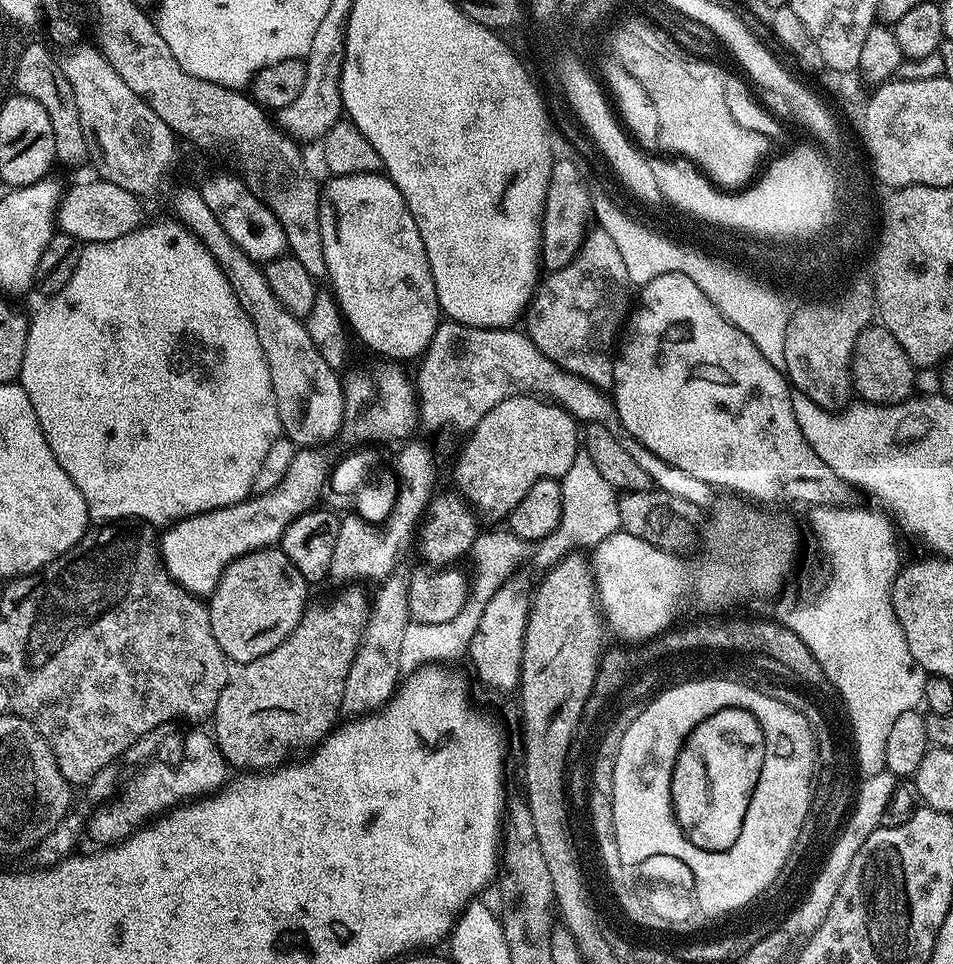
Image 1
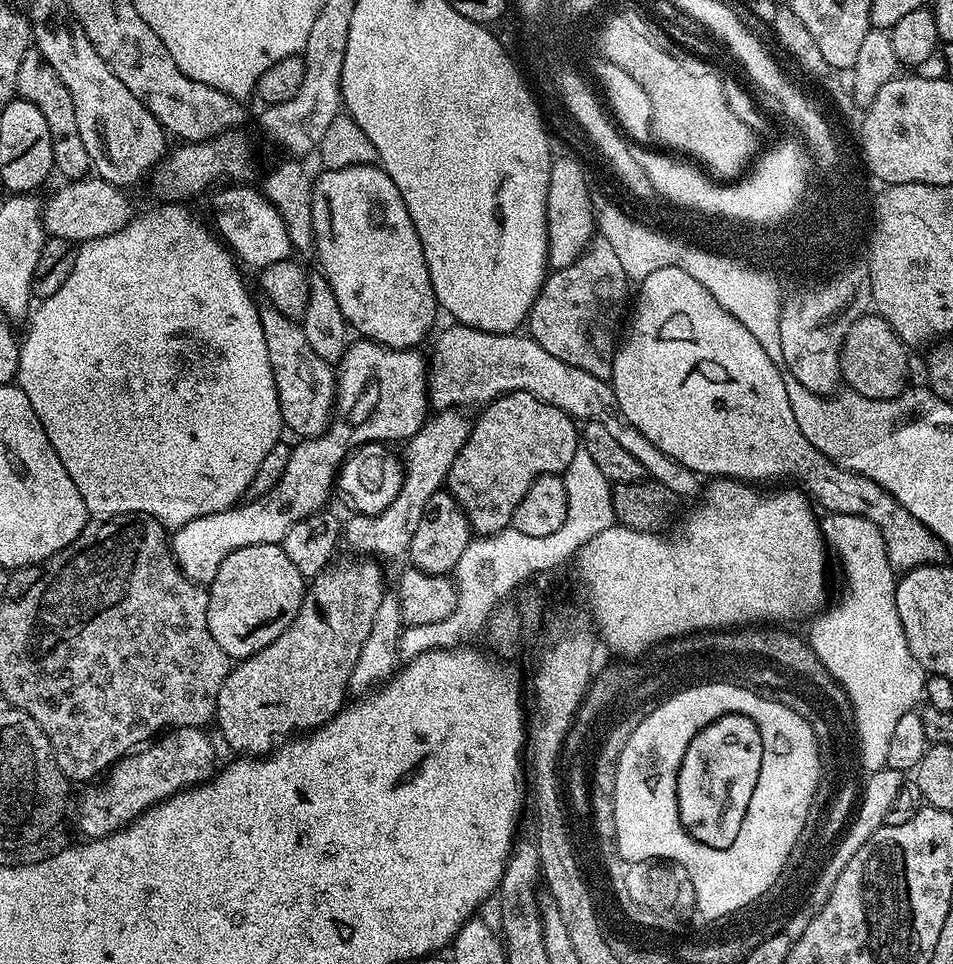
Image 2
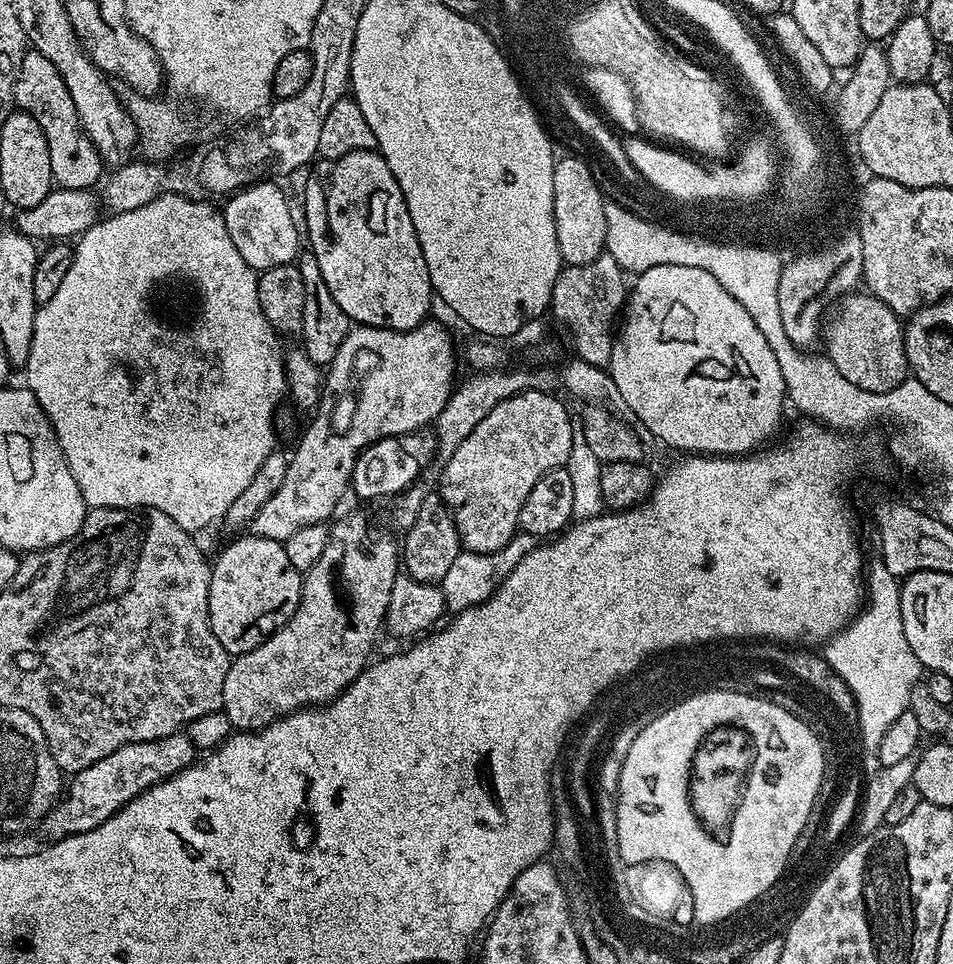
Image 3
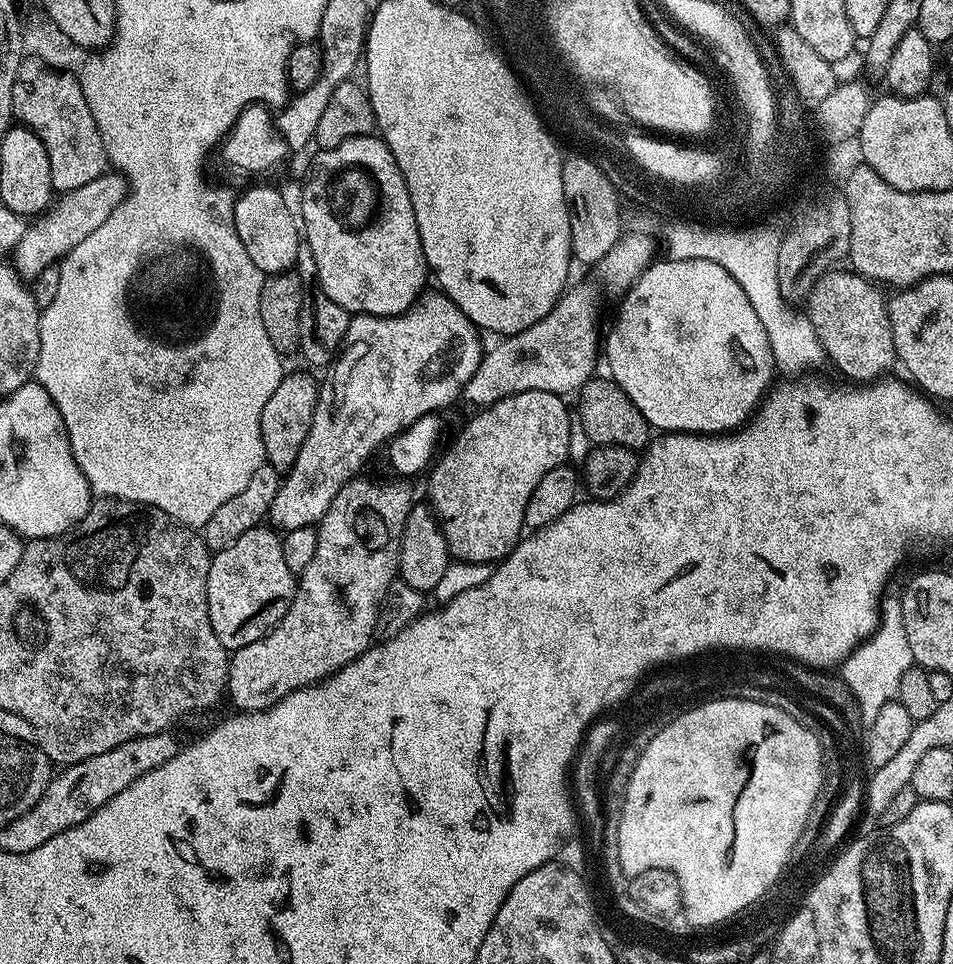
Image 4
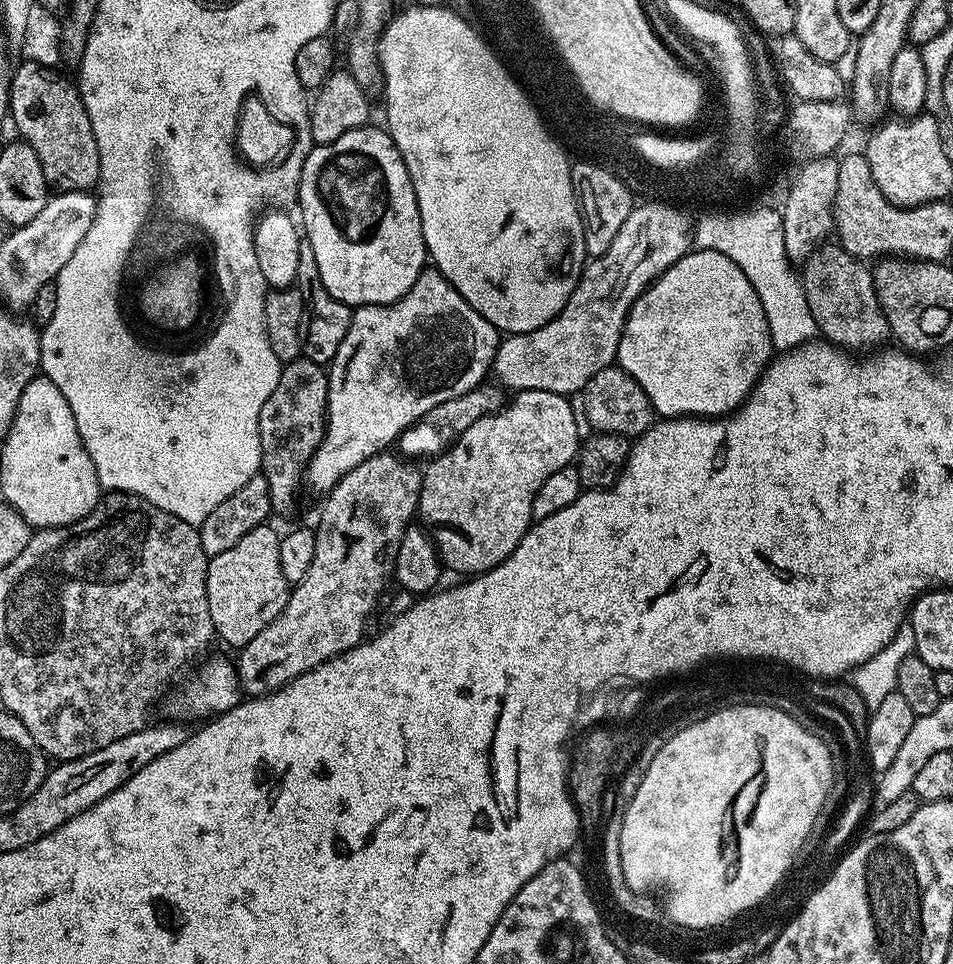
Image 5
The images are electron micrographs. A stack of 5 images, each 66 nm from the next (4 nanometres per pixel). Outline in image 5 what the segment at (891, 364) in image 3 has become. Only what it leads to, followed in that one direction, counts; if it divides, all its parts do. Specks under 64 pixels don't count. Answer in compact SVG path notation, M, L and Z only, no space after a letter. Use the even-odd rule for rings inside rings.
M826 247L816 250L802 268L806 302L810 302L810 314L814 314L819 335L841 350L879 349L885 343L883 340L889 339L890 329L878 302L876 284L872 280L873 269L845 248Z

